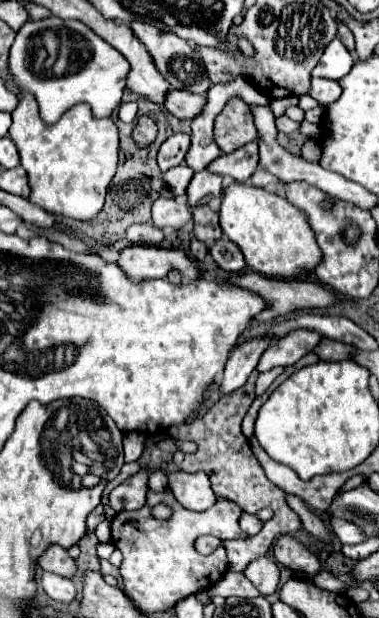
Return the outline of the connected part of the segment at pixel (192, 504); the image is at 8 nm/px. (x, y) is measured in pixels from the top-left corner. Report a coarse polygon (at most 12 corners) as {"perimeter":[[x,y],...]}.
{"perimeter":[[169,473],[169,489],[191,511],[217,497],[205,473]]}

